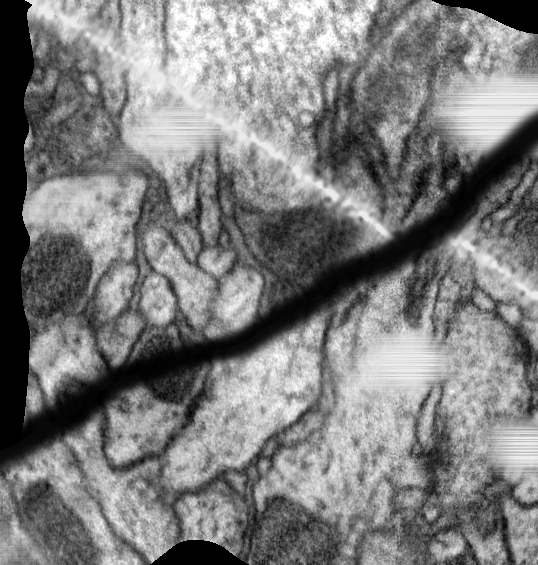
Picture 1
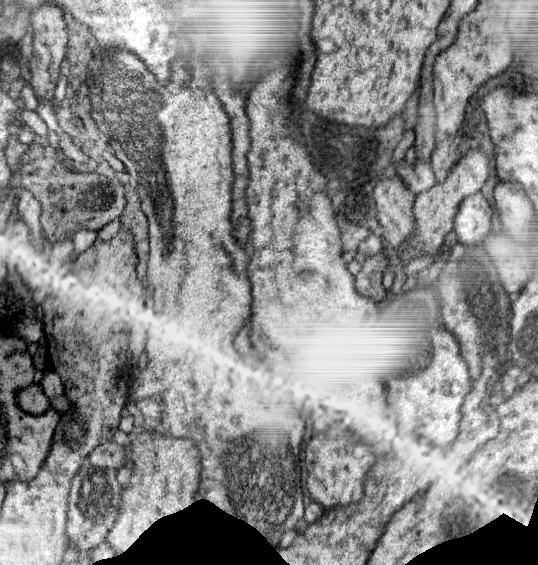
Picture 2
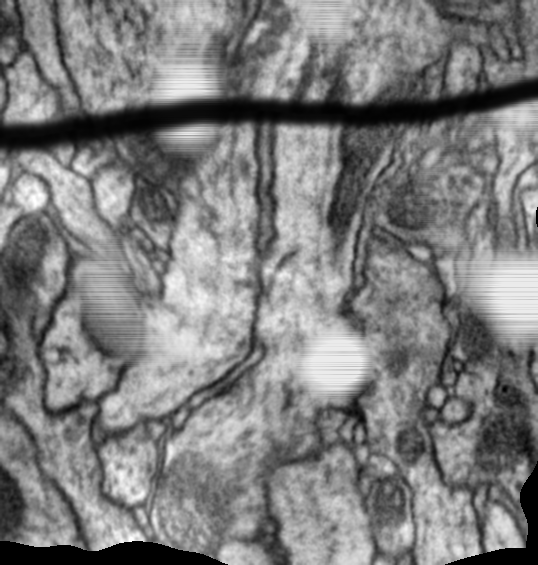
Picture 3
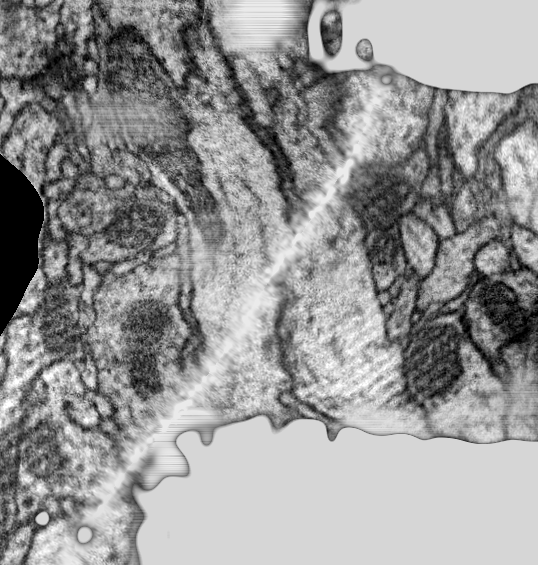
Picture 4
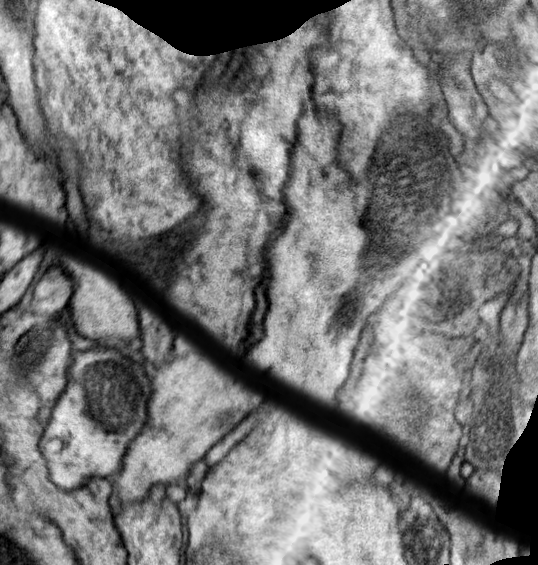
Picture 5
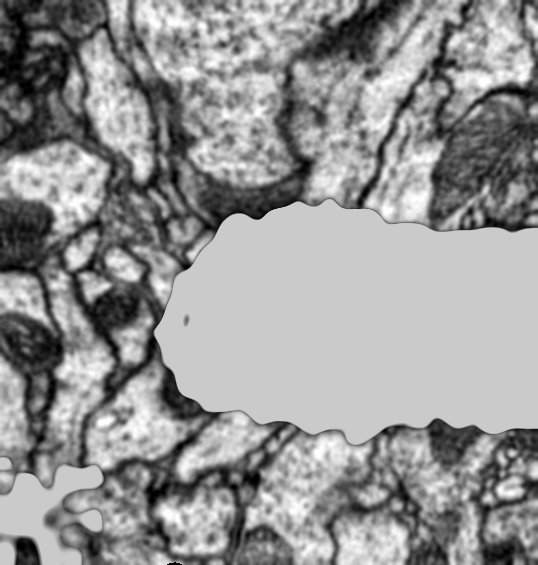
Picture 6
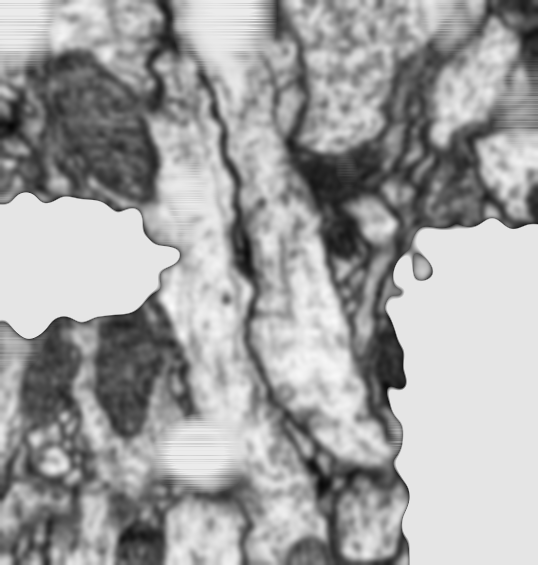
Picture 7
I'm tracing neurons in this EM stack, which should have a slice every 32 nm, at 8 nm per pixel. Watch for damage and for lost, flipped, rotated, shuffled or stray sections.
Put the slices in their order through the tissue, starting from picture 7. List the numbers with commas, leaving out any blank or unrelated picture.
7, 6, 5, 4, 3, 2, 1

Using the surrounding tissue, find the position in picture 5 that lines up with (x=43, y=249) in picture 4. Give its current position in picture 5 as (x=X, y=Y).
(x=525, y=318)

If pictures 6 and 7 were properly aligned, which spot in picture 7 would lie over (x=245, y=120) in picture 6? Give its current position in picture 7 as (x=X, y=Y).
(x=331, y=93)

